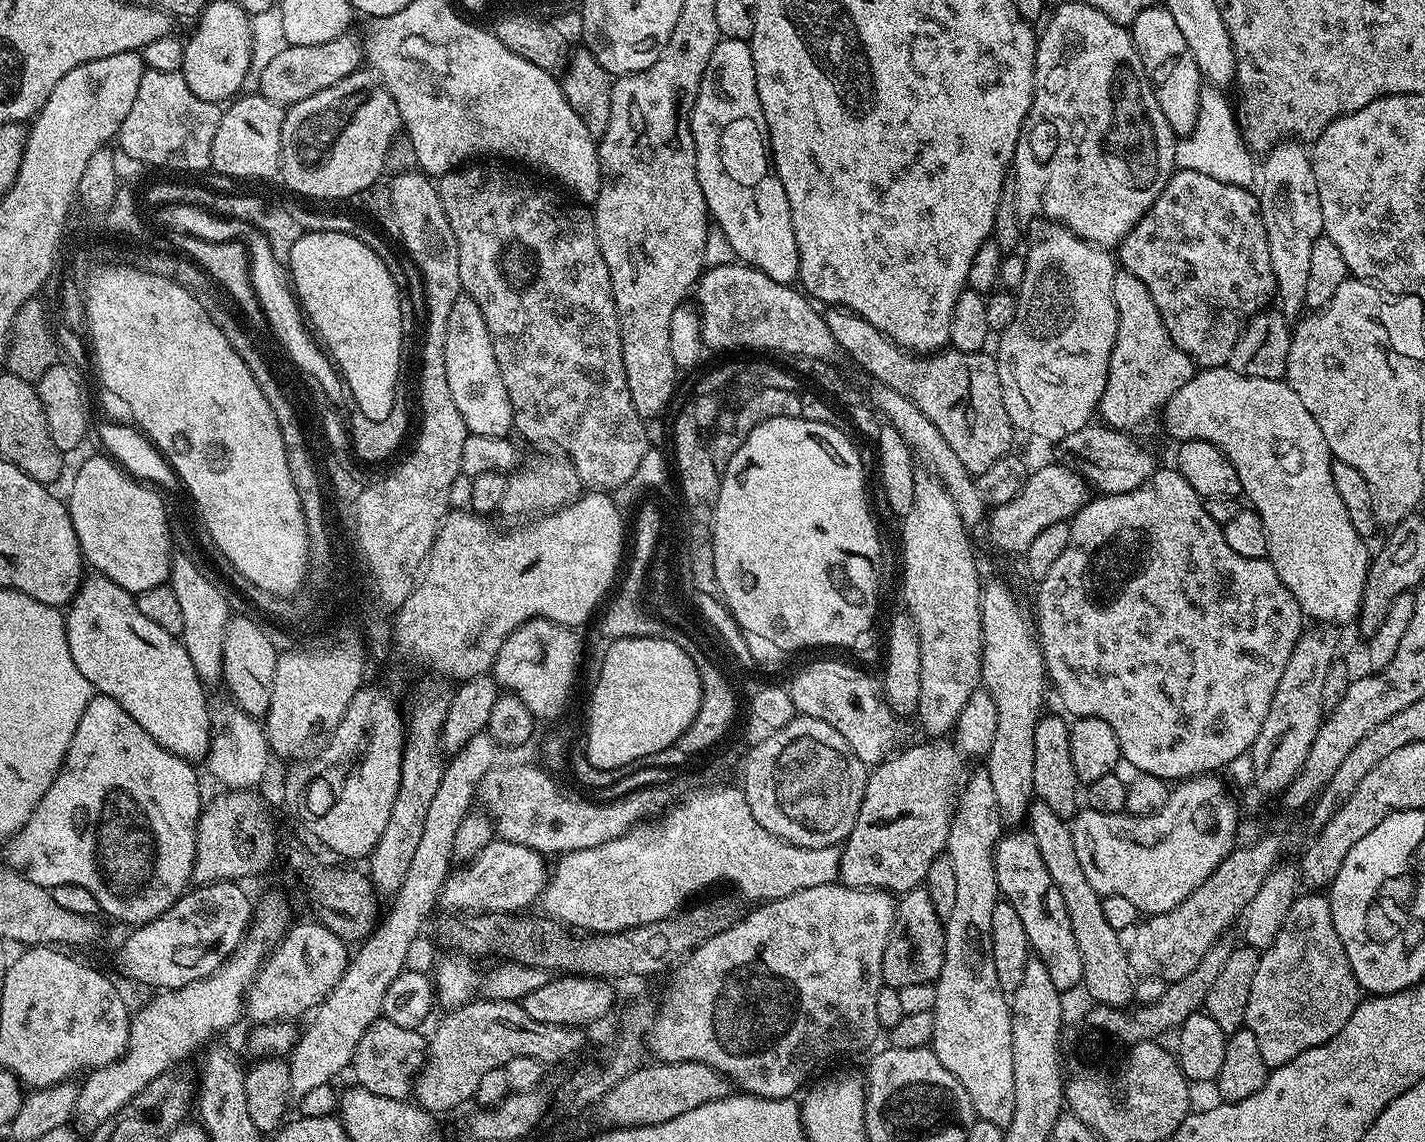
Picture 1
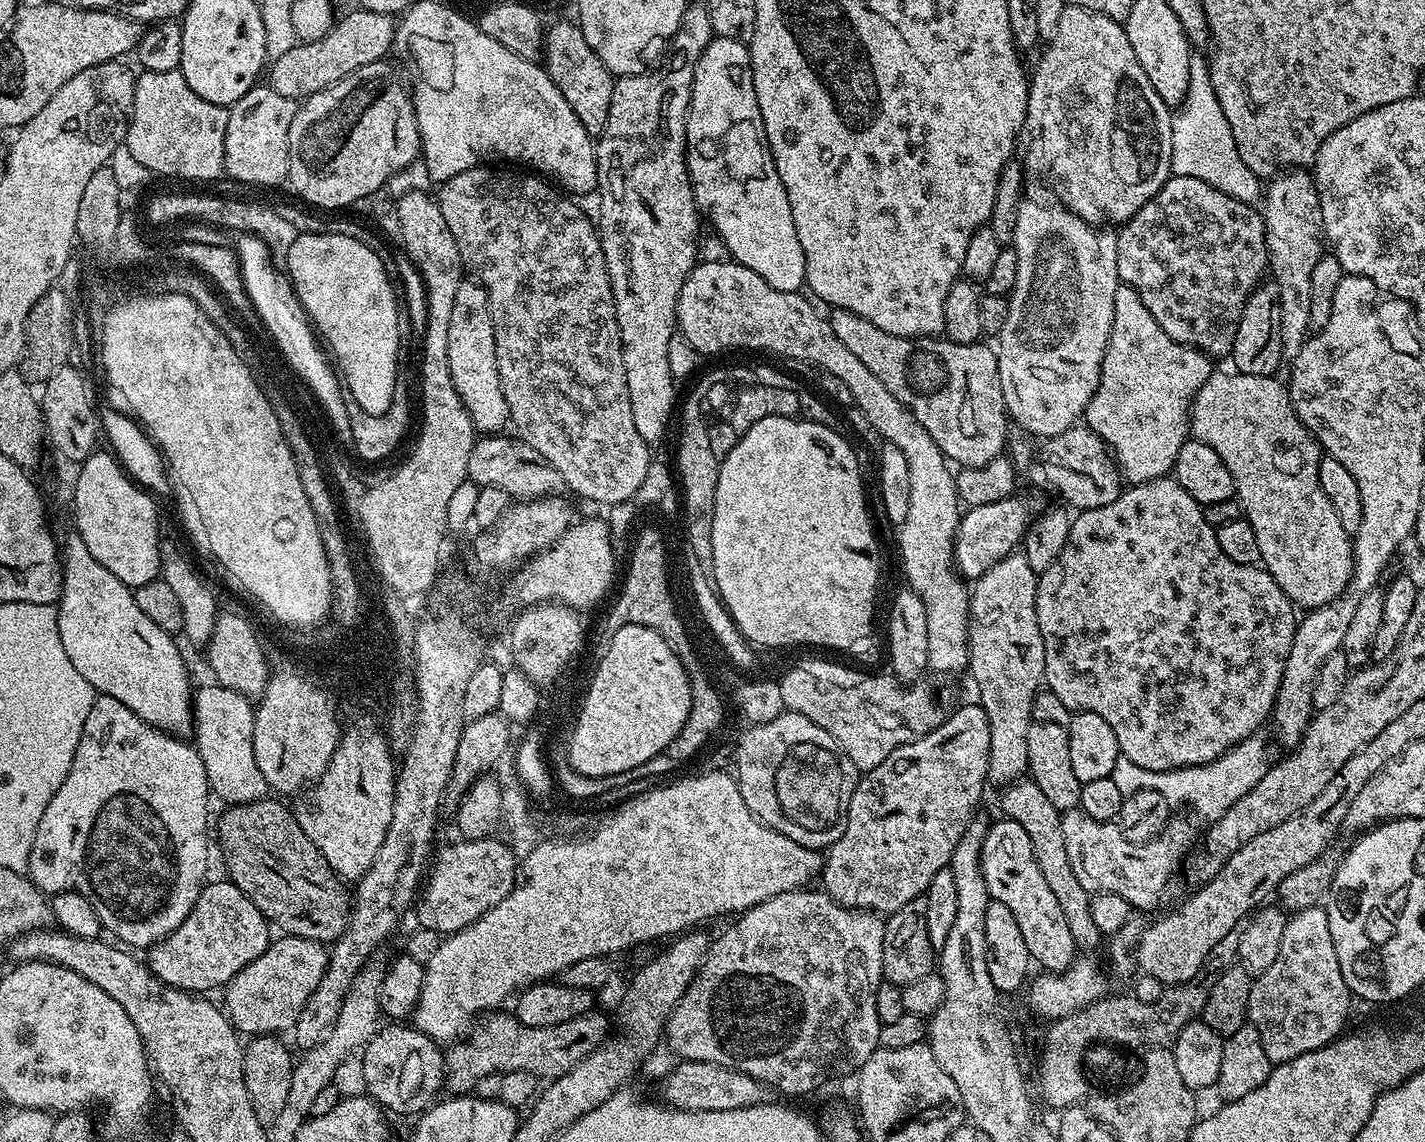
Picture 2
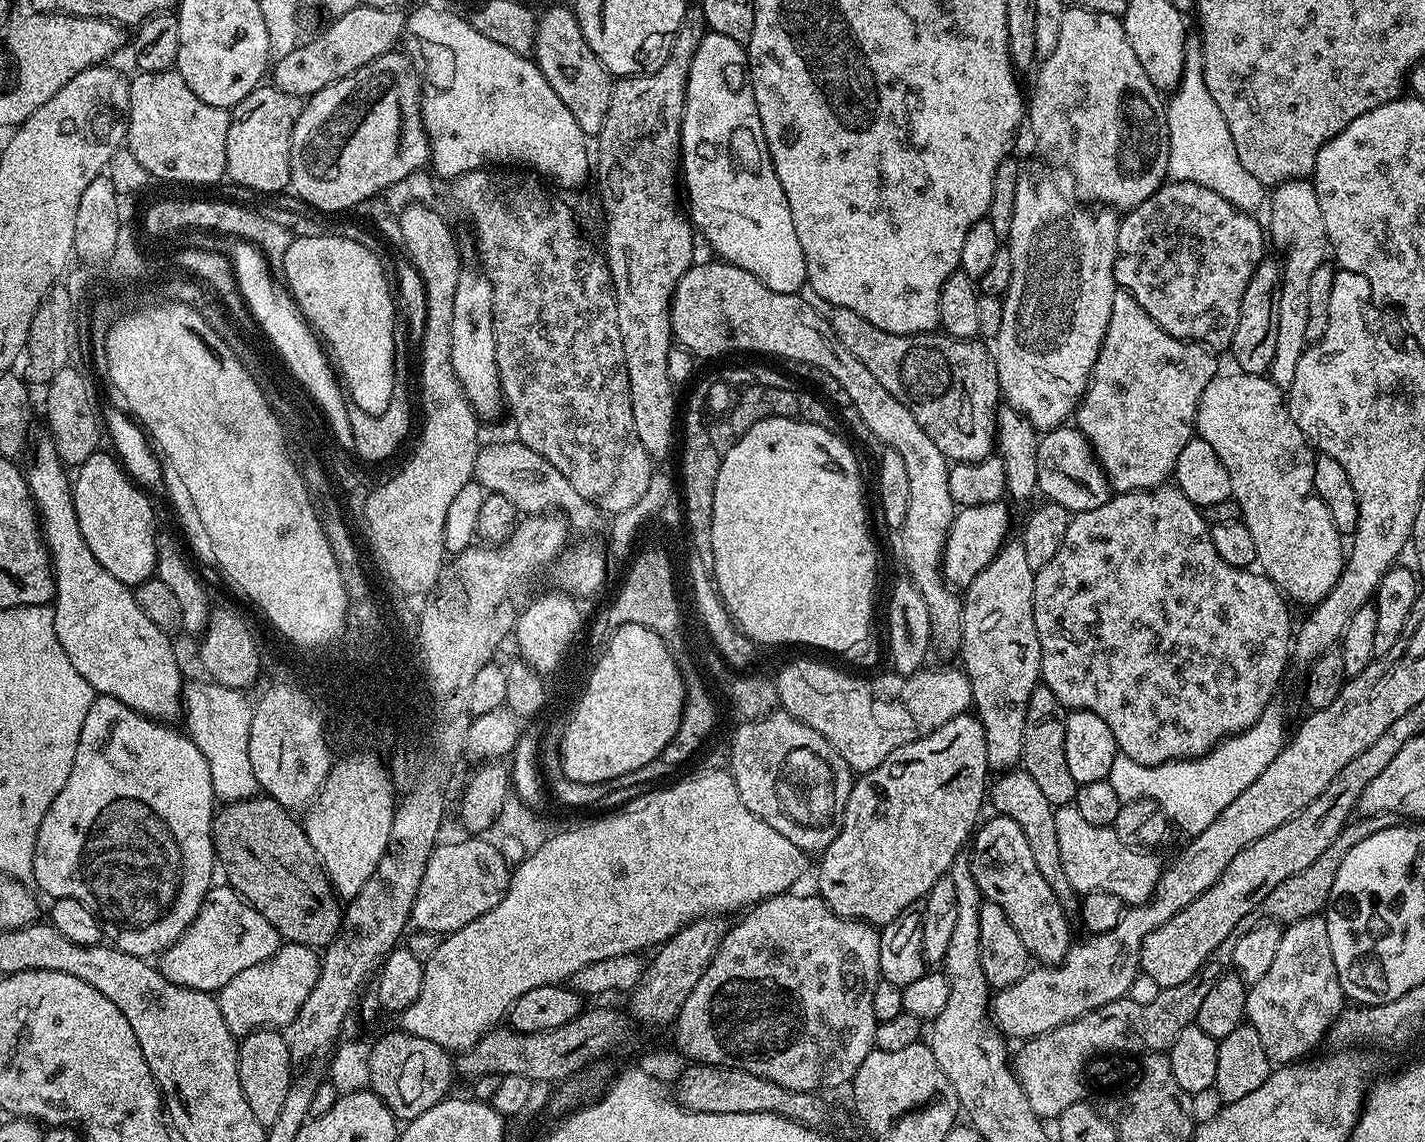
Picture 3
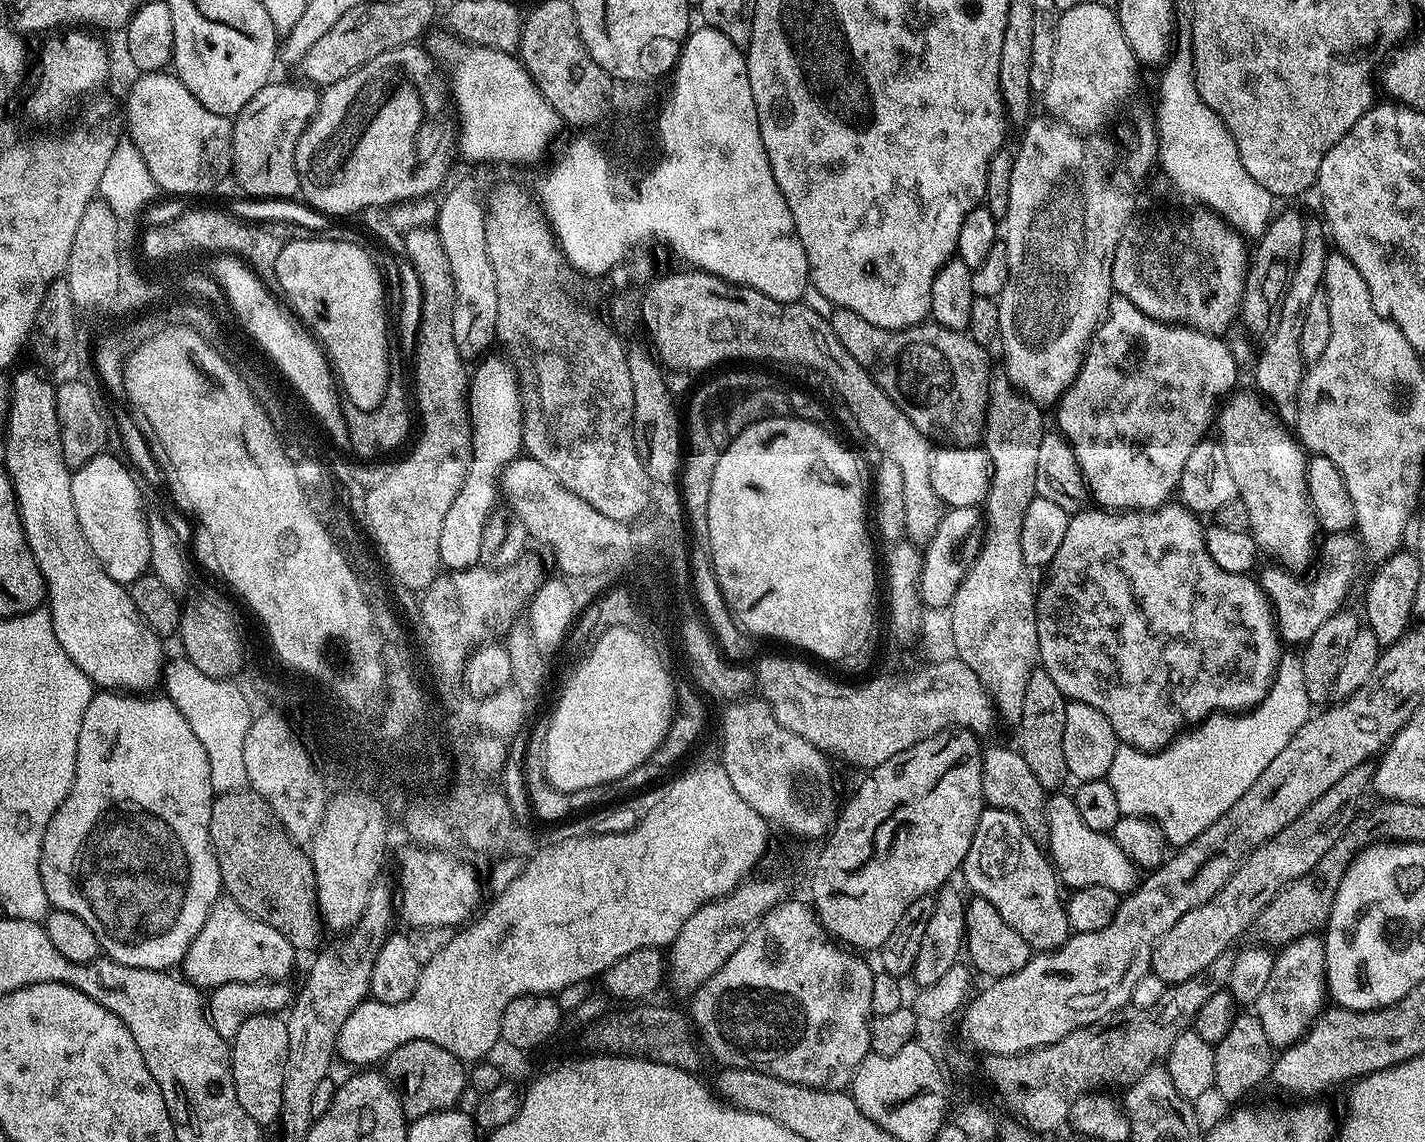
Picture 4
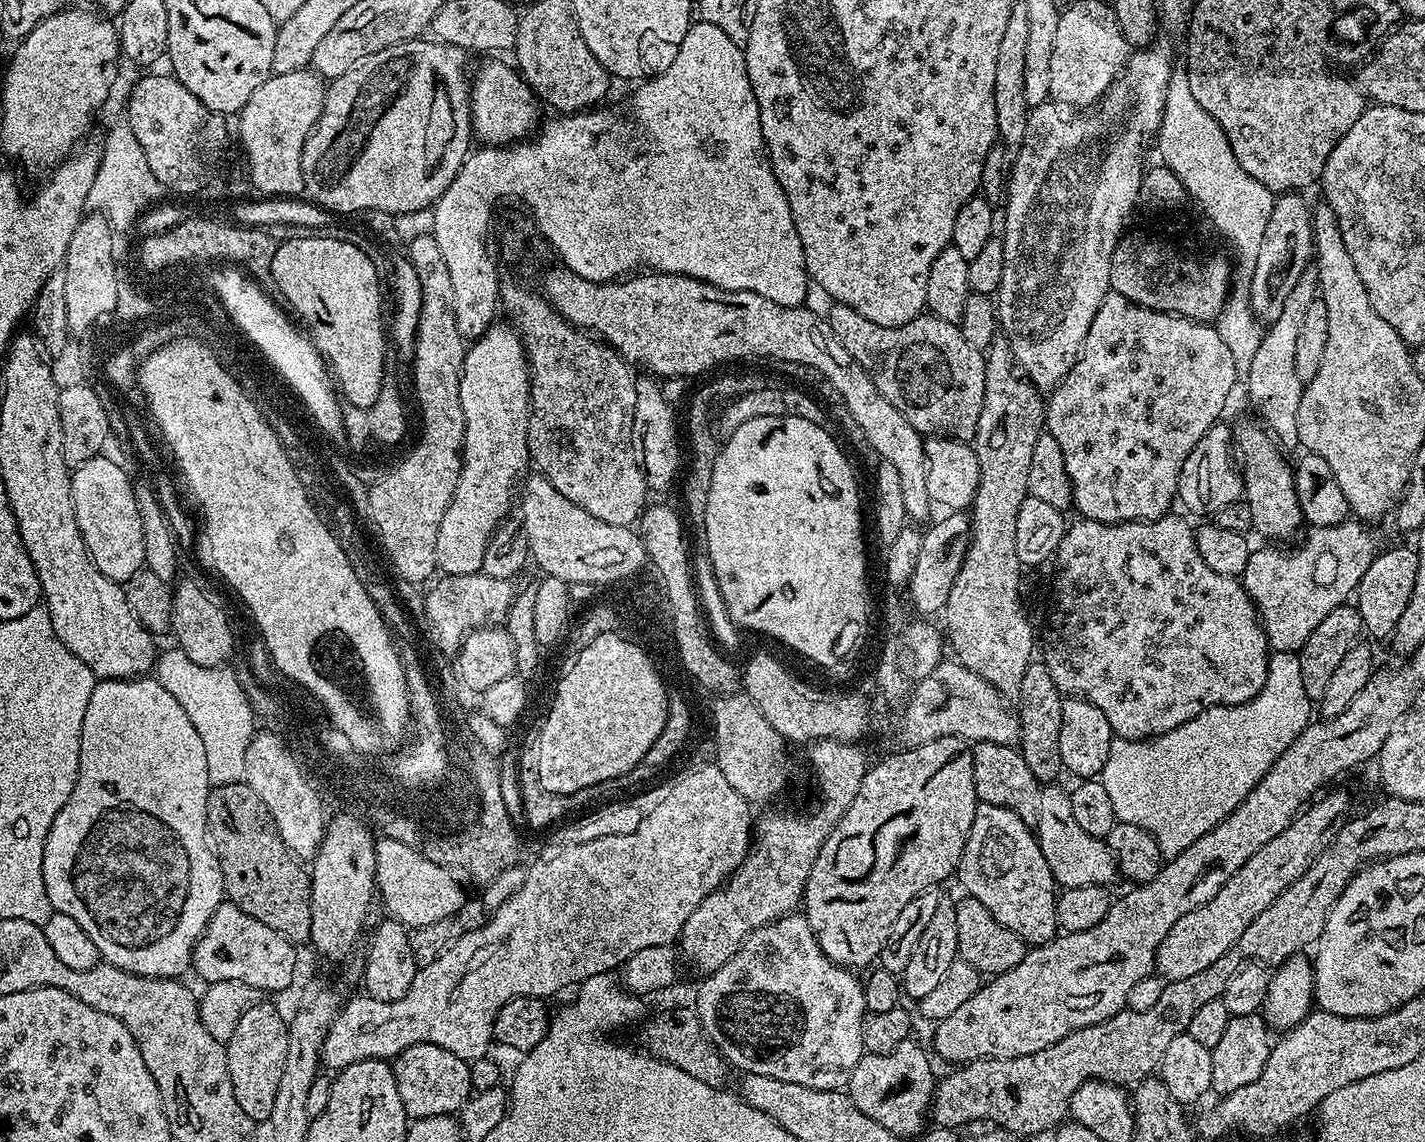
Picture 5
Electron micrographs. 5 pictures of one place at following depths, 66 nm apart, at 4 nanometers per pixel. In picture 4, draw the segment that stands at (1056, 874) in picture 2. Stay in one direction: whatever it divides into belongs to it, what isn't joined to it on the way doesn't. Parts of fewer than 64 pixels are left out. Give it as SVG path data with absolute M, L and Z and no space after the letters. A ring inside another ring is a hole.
M1015 747L1011 748L988 748L982 752L982 794L984 802L990 808L1004 808L1026 830L1031 840L1037 842L1047 841L1048 823L1046 822L1046 791L1039 784L1038 778L1034 776L1029 766L1026 766L1026 759Z

